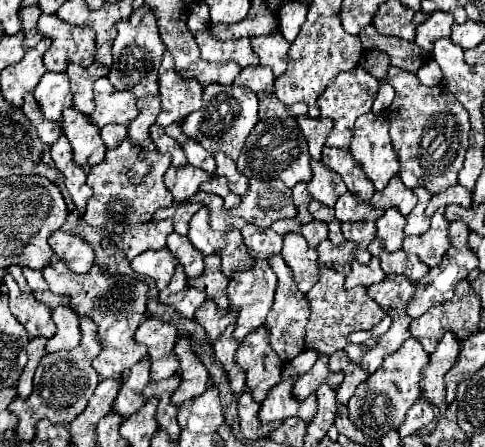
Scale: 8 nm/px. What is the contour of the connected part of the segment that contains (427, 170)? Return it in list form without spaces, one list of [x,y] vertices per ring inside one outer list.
[[[390,67],[386,81],[394,87],[396,97],[388,109],[392,147],[400,159],[398,177],[408,189],[426,187],[430,193],[440,193],[456,185],[468,149],[468,111],[464,105],[444,89],[444,85],[420,85],[414,73]]]

